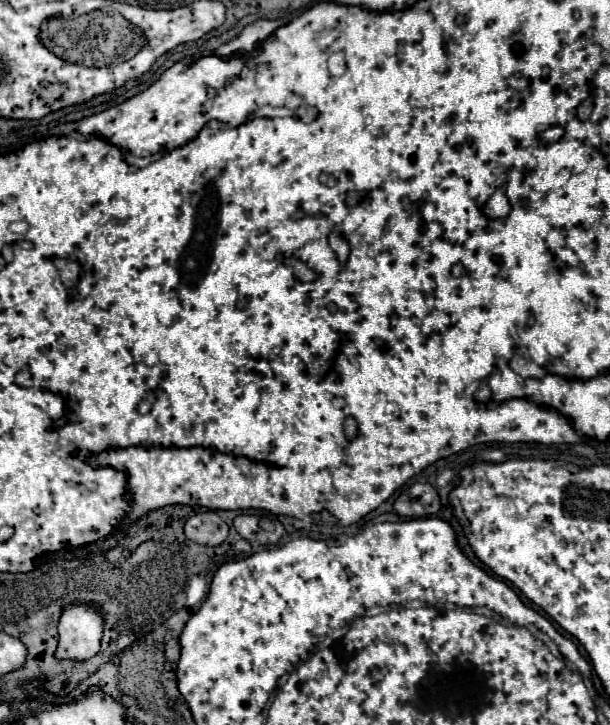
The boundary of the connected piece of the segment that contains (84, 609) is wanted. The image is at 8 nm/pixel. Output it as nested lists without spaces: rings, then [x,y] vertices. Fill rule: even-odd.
[[[68,606],[58,622],[56,660],[84,662],[98,654],[103,635],[103,619],[90,606]]]

